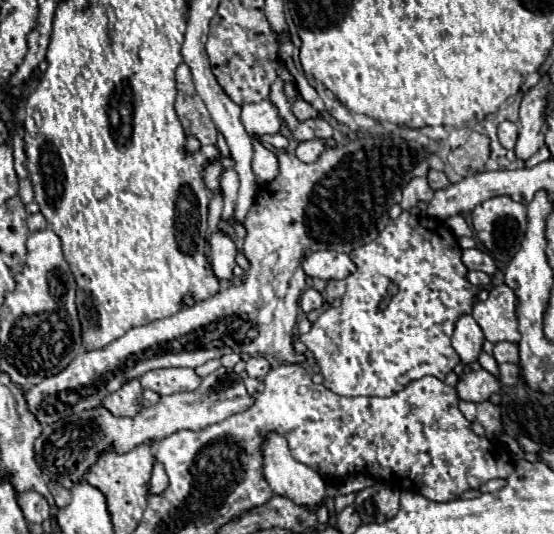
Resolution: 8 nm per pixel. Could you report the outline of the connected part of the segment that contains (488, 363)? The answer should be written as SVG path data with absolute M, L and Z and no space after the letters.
M482 352L482 354L480 354L480 358L478 358L478 362L480 362L480 366L482 366L486 372L490 372L492 376L496 376L496 378L498 378L498 372L500 372L500 370L498 370L498 364L494 362L494 358L492 358L490 354Z

